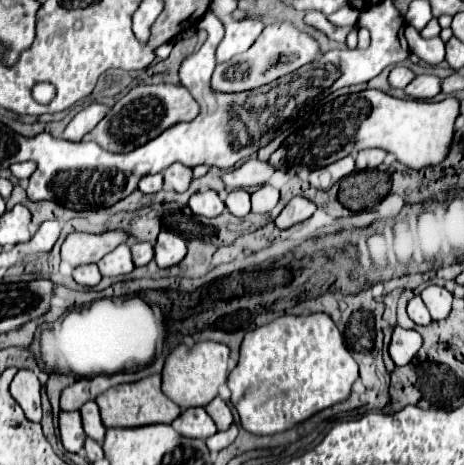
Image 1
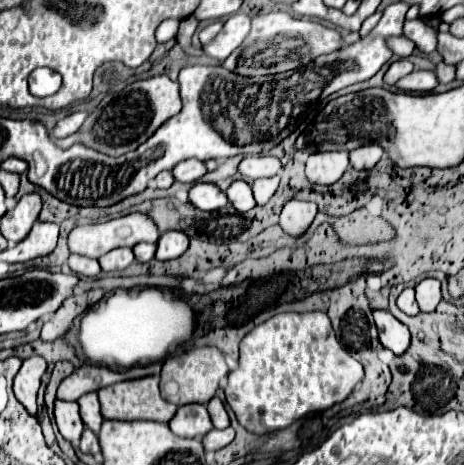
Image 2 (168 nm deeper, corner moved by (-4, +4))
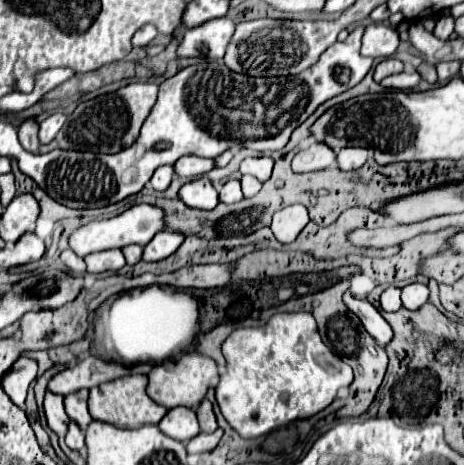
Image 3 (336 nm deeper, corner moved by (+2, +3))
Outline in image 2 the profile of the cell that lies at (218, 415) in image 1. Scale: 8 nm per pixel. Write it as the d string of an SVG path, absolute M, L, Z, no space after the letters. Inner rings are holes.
M215 396L211 398L211 402L207 404L207 412L211 416L211 422L213 422L213 428L221 430L221 428L227 428L229 426L229 416L227 416L227 410L223 406L223 402Z

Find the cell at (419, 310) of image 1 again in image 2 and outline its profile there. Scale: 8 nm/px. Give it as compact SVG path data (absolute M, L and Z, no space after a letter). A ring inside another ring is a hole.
M405 288L399 296L397 296L397 308L409 316L419 314L419 306L415 300L415 290L413 288Z

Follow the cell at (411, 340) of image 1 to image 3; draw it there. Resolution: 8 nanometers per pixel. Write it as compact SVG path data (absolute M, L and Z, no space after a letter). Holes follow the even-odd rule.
M349 291L345 293L345 305L361 319L363 327L367 329L367 333L381 345L385 347L391 339L393 339L393 331L389 327L389 323L381 317L381 313L367 301L367 299L355 299Z

